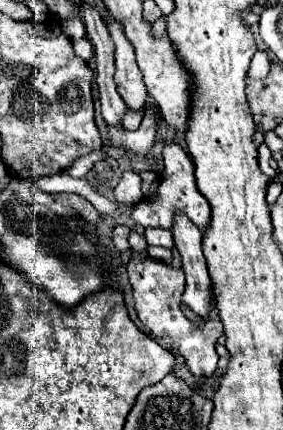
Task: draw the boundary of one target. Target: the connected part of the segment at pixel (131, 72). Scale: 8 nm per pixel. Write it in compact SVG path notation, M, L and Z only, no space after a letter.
M108 17L108 29L116 43L116 75L114 81L118 85L118 93L124 99L126 107L134 111L142 111L144 103L148 101L146 85L142 83L142 73L138 71L138 65L134 63L134 49L128 43L128 39L122 35L122 29L116 21Z

